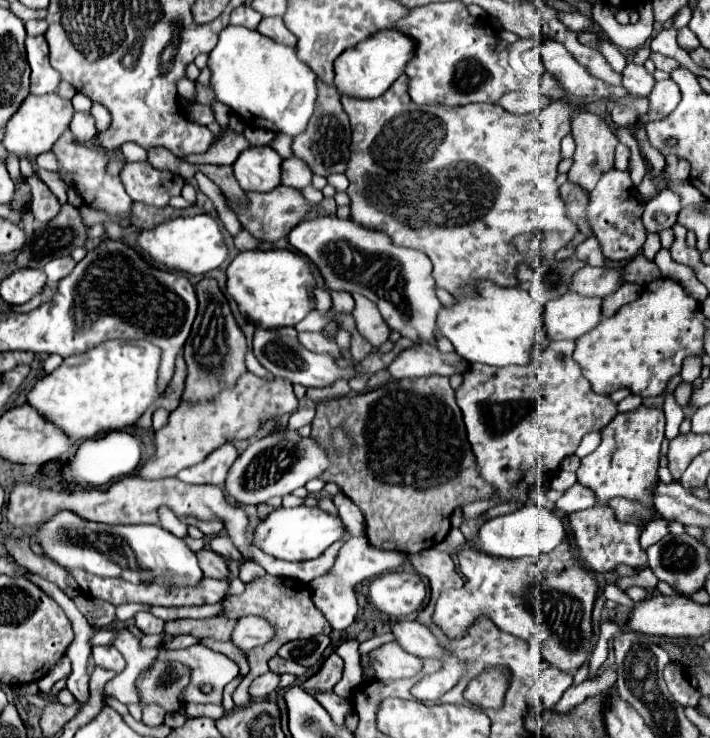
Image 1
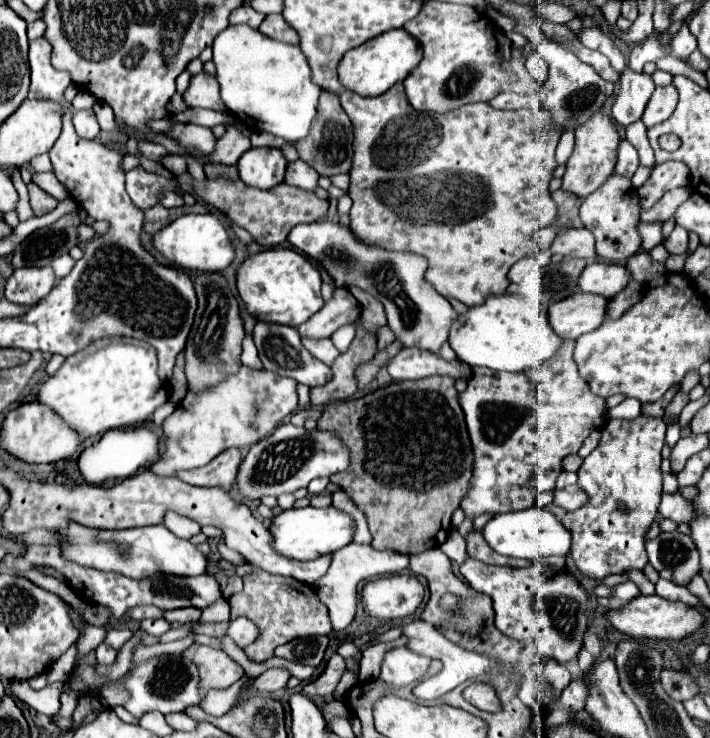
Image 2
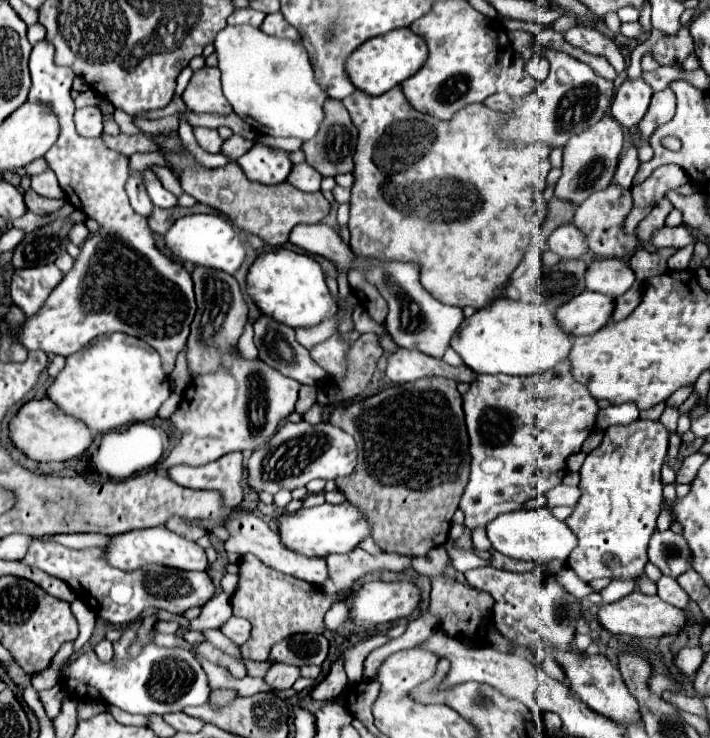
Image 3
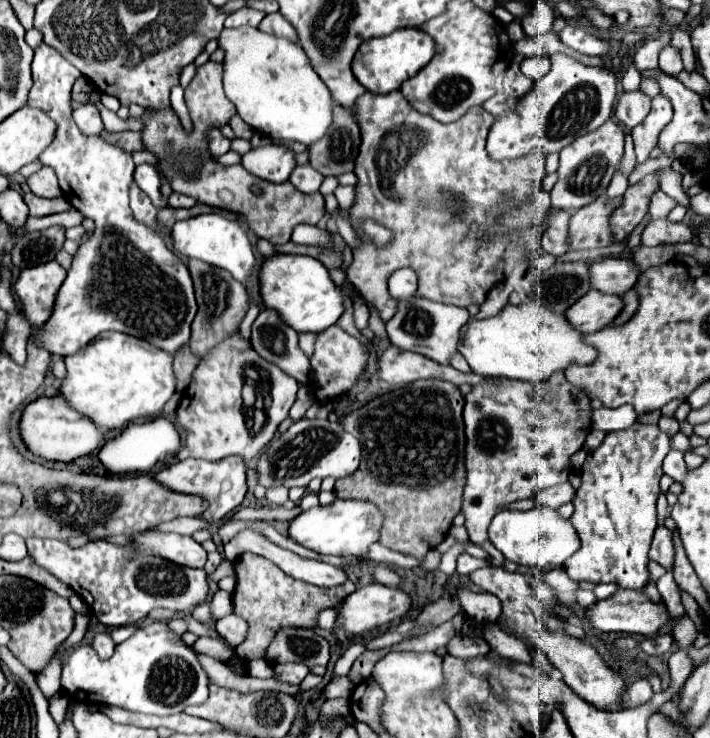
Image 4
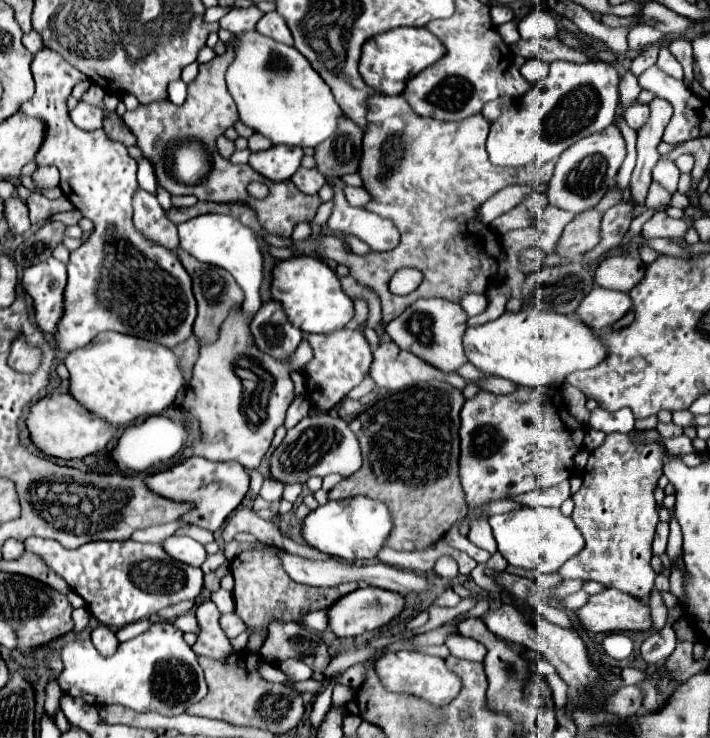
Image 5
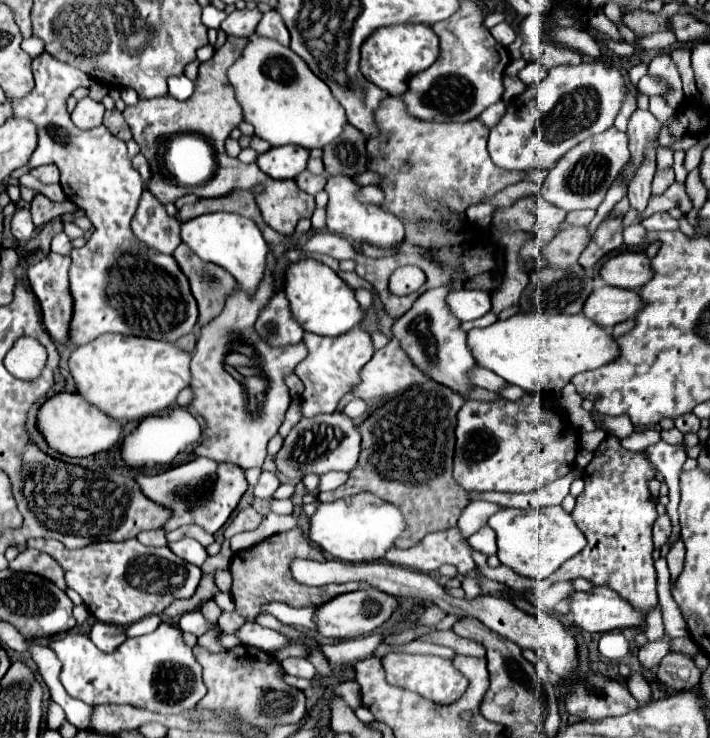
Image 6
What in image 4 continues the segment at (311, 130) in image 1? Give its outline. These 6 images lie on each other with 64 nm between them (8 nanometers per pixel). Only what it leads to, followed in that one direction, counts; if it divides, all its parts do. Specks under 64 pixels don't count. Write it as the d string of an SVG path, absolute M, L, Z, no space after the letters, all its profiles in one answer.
M334 106L334 122L324 138L308 146L310 166L324 176L340 176L354 170L360 148L360 126L350 110Z

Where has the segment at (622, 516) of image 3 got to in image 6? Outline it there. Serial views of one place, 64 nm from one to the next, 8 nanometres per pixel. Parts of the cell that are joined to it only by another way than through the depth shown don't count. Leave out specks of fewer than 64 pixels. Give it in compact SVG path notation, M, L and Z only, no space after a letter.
M608 436L600 448L596 448L592 462L584 470L584 492L576 498L576 508L572 510L572 518L576 526L584 532L588 546L580 552L580 556L574 556L572 560L566 560L550 578L536 582L534 590L540 594L546 588L550 588L556 582L572 580L572 578L586 578L594 586L608 586L610 590L618 592L624 602L634 606L642 612L646 618L652 608L658 606L658 594L656 594L656 572L654 572L654 558L652 558L652 522L656 520L656 504L652 502L652 494L646 486L650 478L654 478L654 466L644 458L644 452L630 452L624 450L616 436Z

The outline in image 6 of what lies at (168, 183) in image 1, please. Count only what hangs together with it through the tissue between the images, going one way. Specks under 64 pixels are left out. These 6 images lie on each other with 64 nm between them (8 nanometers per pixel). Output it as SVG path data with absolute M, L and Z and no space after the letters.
M144 190L140 206L132 218L132 232L140 242L148 244L148 248L162 254L172 254L182 242L180 222L170 218L164 206L148 190Z

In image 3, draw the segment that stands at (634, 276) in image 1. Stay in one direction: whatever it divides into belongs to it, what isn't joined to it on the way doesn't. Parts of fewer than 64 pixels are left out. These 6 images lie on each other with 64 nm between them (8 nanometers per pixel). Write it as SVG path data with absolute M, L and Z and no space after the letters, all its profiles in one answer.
M640 246L630 258L630 268L638 280L646 280L654 274L666 272L666 262L674 252L676 248L658 248L656 252L648 252L644 246Z

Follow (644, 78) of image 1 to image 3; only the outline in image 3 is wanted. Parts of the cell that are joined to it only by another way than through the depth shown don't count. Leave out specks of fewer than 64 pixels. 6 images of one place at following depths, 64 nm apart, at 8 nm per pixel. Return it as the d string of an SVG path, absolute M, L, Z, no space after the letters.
M642 78L624 80L614 96L610 114L624 128L632 128L646 116L650 98L652 98L652 88Z

